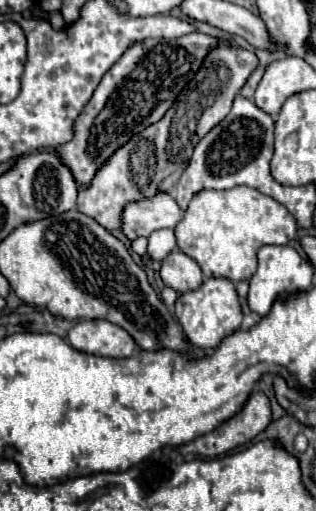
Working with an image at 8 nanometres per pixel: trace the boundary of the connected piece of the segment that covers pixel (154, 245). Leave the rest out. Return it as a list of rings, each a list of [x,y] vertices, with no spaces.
[[[155,230],[149,236],[149,246],[147,246],[147,256],[153,260],[163,260],[167,254],[175,248],[175,234],[173,230]]]

